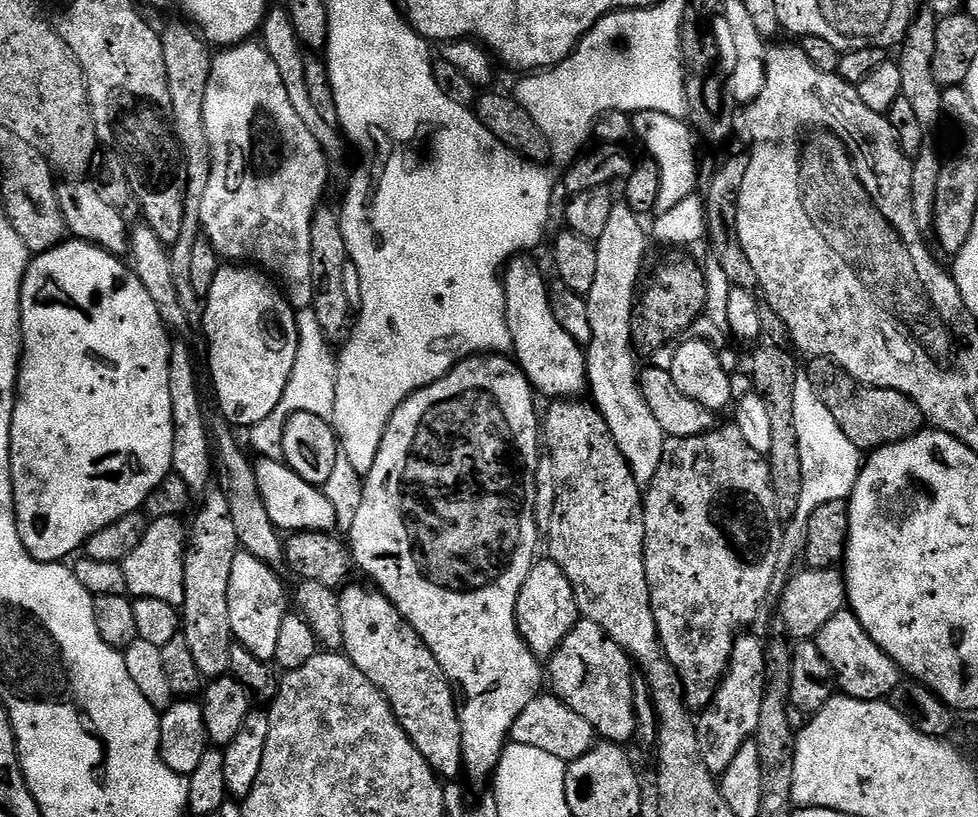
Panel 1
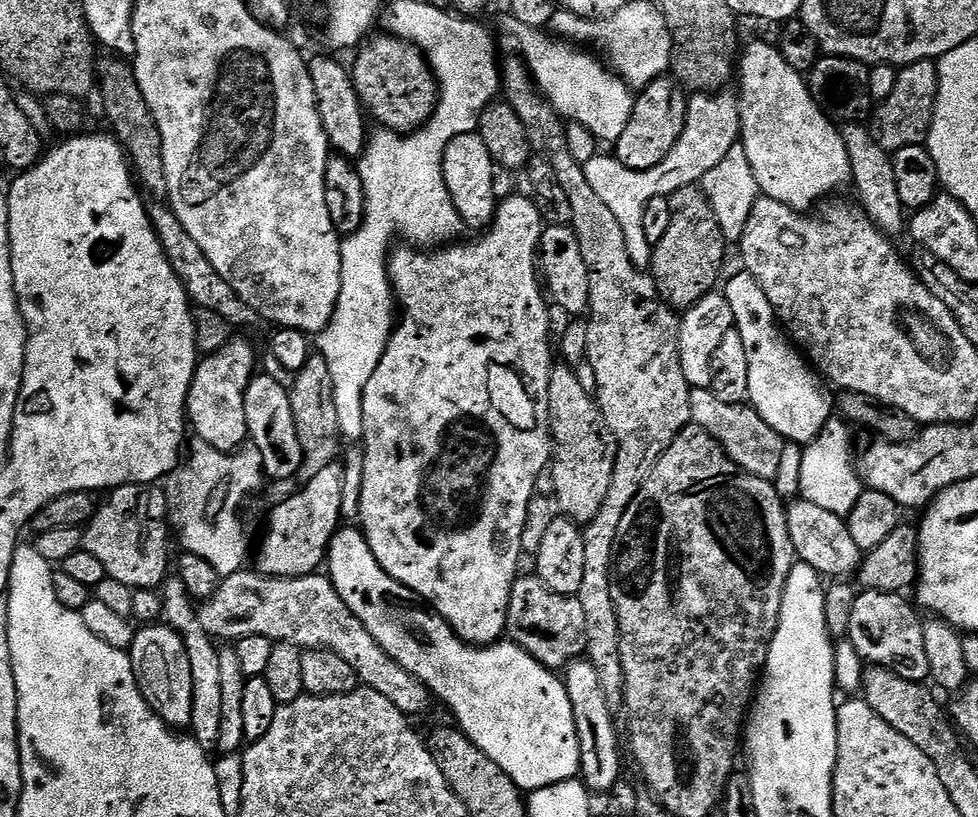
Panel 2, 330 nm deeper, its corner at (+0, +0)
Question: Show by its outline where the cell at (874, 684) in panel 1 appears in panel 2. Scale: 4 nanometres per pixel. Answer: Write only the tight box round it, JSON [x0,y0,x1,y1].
[847,591,930,682]

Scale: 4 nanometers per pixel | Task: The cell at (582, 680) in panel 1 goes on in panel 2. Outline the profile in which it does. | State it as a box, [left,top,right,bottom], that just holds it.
[506,575,587,669]

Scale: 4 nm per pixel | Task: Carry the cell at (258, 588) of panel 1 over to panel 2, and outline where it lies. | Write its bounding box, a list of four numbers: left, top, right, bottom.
[255,462,345,578]

